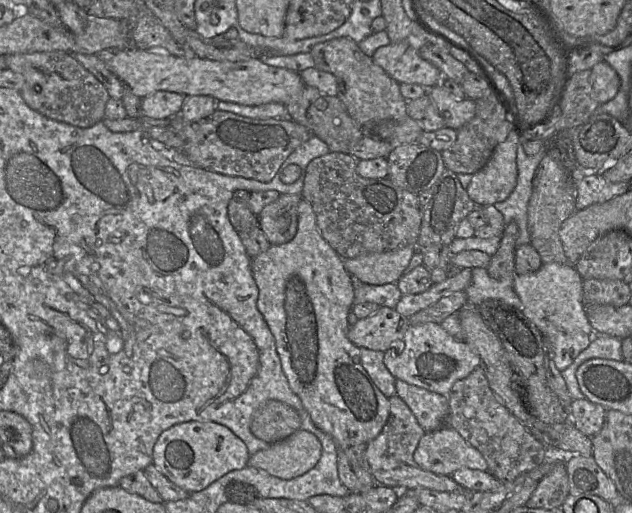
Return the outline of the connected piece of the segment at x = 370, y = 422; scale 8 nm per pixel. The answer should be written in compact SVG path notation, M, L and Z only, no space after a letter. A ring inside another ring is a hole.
M302 199L298 204L297 212L298 227L295 237L287 243L271 245L268 250L251 259L251 270L259 291L257 308L263 315L265 322L274 336L276 351L280 357L281 367L287 377L289 386L300 398L314 425L332 437L336 444L337 450L346 449L359 444L367 444L376 438L385 426L389 417L389 401L388 398L385 397L385 395L373 383L370 376L362 366L359 347L355 346L347 337L347 332L350 327L347 322L347 315L351 311L354 301L352 278L344 268L343 258L339 256L339 254L319 232L316 223L316 214L311 204L305 199Z

